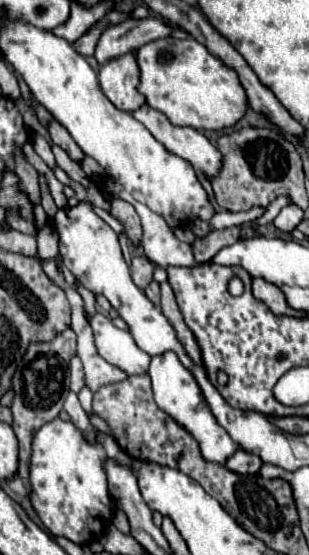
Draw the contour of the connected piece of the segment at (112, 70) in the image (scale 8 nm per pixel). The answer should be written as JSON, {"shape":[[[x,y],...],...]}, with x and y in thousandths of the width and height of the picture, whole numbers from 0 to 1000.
{"shape":[[[434,92],[356,106],[330,117],[324,132],[324,157],[337,171],[395,200],[440,200],[472,186],[460,168],[447,168],[447,146],[453,146],[453,124],[447,110],[434,103]]]}

